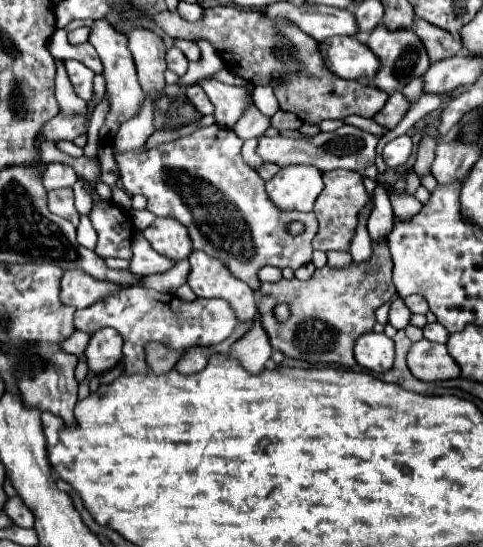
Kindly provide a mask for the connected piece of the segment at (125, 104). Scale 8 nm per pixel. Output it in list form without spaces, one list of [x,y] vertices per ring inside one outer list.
[[[97,19],[91,25],[91,35],[89,35],[89,43],[97,49],[101,61],[103,61],[103,75],[107,79],[107,93],[111,97],[111,111],[107,115],[105,125],[101,127],[101,139],[105,137],[113,137],[119,129],[119,125],[127,119],[131,119],[143,101],[143,89],[137,81],[137,71],[135,71],[135,63],[133,63],[133,55],[127,49],[127,35],[119,33],[117,29],[113,29],[105,19]]]

